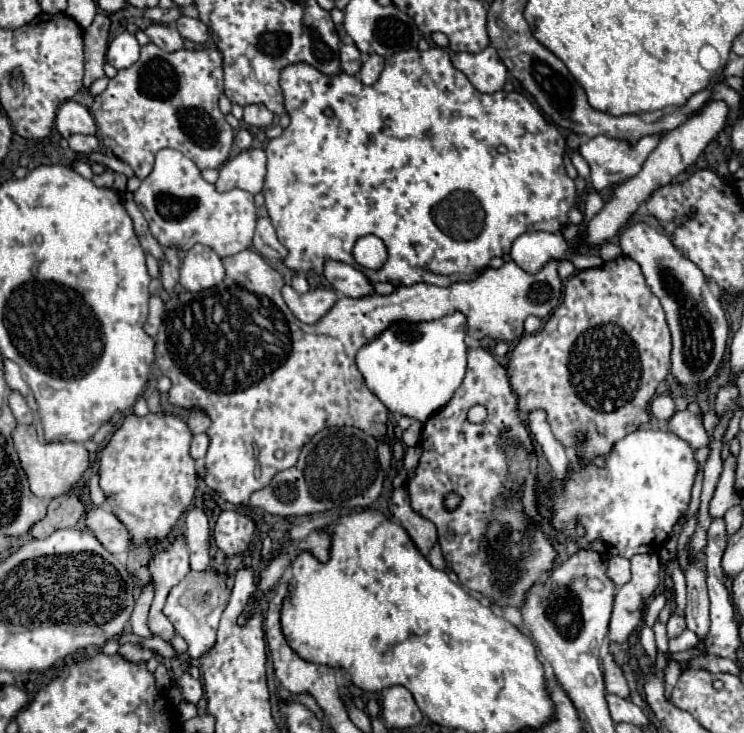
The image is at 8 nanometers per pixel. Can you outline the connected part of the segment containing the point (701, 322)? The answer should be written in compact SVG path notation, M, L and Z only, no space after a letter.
M642 221L626 225L618 239L622 253L640 265L646 277L646 285L664 307L672 333L672 373L682 385L708 381L712 375L716 375L722 363L728 339L728 335L722 331L716 331L712 335L712 329L728 329L728 321L722 303L712 295L704 273L686 255L682 255L662 231Z

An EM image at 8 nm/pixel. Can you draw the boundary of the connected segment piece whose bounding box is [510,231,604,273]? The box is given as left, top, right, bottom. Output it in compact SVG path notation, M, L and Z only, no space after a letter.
M524 233L520 235L510 251L512 261L526 273L538 273L548 261L570 261L576 269L600 267L604 261L590 261L588 255L572 253L570 245L560 233Z

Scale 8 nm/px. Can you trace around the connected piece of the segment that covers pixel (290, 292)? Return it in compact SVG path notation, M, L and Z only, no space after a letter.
M284 285L282 297L290 311L302 321L302 323L316 323L320 321L332 305L338 301L338 295L334 289L312 289L308 293L296 293L290 285Z

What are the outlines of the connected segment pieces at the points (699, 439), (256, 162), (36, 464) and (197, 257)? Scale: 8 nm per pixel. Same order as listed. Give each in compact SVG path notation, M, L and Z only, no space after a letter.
M676 411L674 417L668 421L668 429L684 439L692 449L700 449L708 443L702 419L690 411Z
M246 149L222 165L216 187L218 191L228 191L238 187L256 195L262 191L264 175L266 175L264 149Z
M16 425L12 439L20 457L20 465L36 497L52 499L62 493L68 493L80 481L88 467L88 451L82 443L40 443L32 425Z
M194 245L180 267L180 285L186 291L210 289L224 281L222 259L206 245Z

